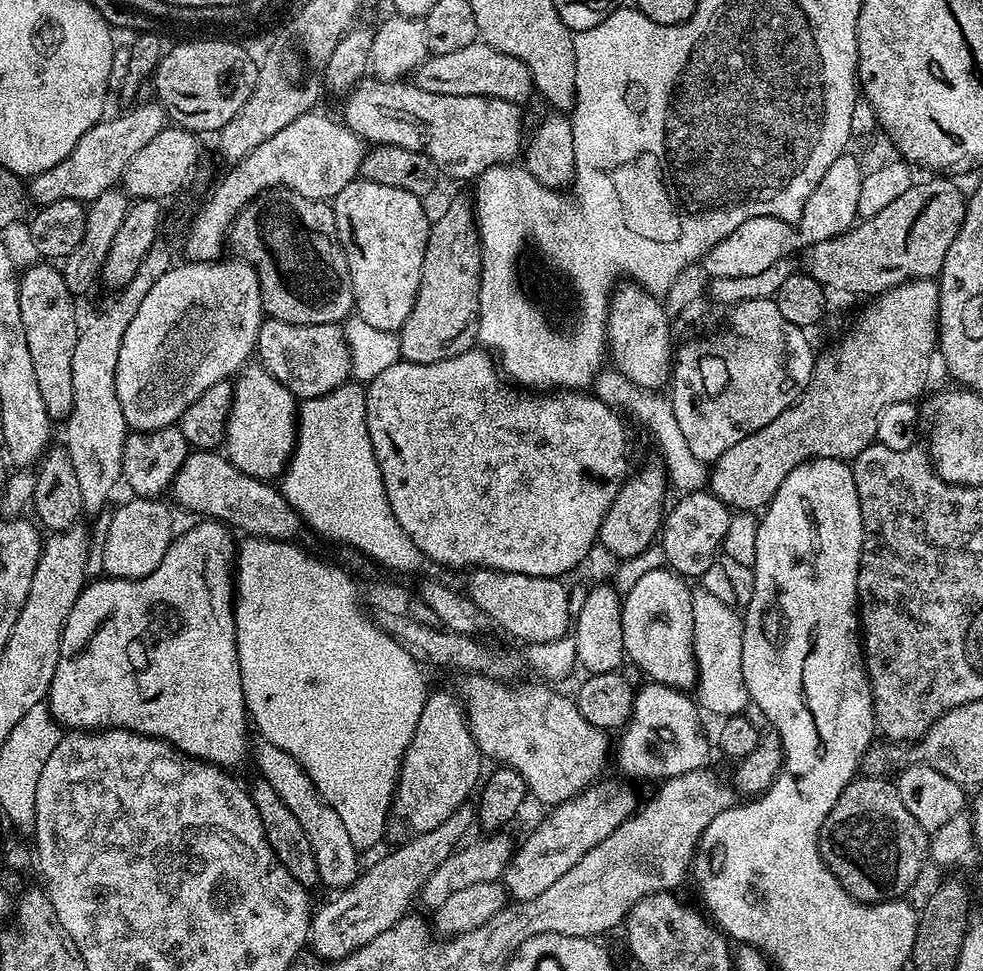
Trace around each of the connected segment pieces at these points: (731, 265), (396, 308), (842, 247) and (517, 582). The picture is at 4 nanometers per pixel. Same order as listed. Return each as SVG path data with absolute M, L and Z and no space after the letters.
M755 216L742 222L738 230L734 230L726 238L722 238L722 242L715 244L704 255L702 267L708 271L709 277L747 278L750 274L762 274L762 270L774 266L774 262L791 257L796 242L798 243L797 229L782 218Z
M363 178L350 181L331 201L338 238L350 270L355 315L378 330L399 333L402 322L414 310L430 227L424 204L421 197L406 190L378 186L378 182Z
M932 178L936 180L924 180L921 182L913 182L910 190L906 190L906 194L902 194L902 198L894 198L894 202L890 202L890 206L885 206L883 210L878 210L878 214L869 216L856 222L847 232L839 233L838 235L826 238L824 241L809 243L804 249L804 264L802 260L802 268L807 275L813 276L819 284L824 285L825 289L836 292L857 292L863 298L875 298L880 293L890 290L894 286L904 284L908 280L931 280L939 277L944 259L946 258L946 250L950 250L950 246L954 242L954 238L958 238L958 230L964 221L964 209L966 207L965 193L960 193L960 188L952 180L944 180L948 178Z
M493 568L473 569L467 576L466 594L486 613L493 625L498 624L522 643L529 645L557 641L569 633L572 608L570 612L570 598L563 581L555 577L495 571Z

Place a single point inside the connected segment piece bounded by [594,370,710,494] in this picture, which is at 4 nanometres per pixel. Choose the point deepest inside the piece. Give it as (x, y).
(683, 470)

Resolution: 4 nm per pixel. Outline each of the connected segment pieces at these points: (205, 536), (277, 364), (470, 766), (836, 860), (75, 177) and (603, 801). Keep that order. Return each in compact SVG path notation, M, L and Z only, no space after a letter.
M204 518L199 521L193 528L188 528L184 532L184 536L177 535L172 541L172 545L166 550L166 558L162 558L162 562L158 562L158 570L154 570L150 574L146 574L137 580L118 580L115 578L99 578L93 582L85 583L84 588L78 594L78 598L74 602L74 610L68 621L68 625L64 628L64 642L62 651L58 658L58 666L54 670L54 678L52 679L52 689L48 691L47 704L52 710L52 716L55 717L57 724L68 730L99 730L102 728L129 728L131 732L137 732L143 736L153 736L159 740L165 740L167 744L173 744L180 752L185 752L188 756L193 756L199 760L206 760L209 764L217 764L219 768L225 770L235 769L235 764L240 764L244 759L249 759L250 744L248 748L248 728L250 729L250 717L248 715L248 707L244 701L244 691L242 690L242 674L238 666L238 646L236 645L236 610L234 607L234 557L237 555L238 548L234 543L232 545L233 533L230 531L229 525L215 519Z
M265 319L258 330L255 355L261 356L262 366L301 401L330 394L330 390L349 383L352 376L350 346L340 324L291 324Z
M432 690L428 693L422 718L418 718L414 738L406 750L400 764L400 776L396 779L396 792L392 796L386 829L389 841L412 840L423 832L442 826L454 810L469 803L472 787L481 783L480 748L468 728L468 713L464 711L461 697L452 692Z
M865 775L848 785L820 832L820 853L838 882L856 900L881 904L907 897L930 860L930 836L902 806L895 783Z
M158 102L137 103L129 112L121 116L105 118L95 124L82 138L78 138L78 146L58 162L58 166L50 166L42 174L31 177L26 184L26 192L33 205L43 206L50 202L78 200L91 202L123 181L126 166L130 166L130 158L147 146L153 138L169 123L168 114Z
M593 783L572 799L555 805L549 811L552 813L525 838L524 845L513 851L502 877L507 895L511 899L513 896L513 901L529 900L554 886L570 866L577 864L591 848L598 846L598 842L614 834L614 830L636 811L638 801L626 785L600 783Z

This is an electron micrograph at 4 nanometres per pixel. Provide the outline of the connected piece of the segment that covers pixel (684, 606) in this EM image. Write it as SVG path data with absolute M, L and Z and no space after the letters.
M667 566L654 568L638 577L628 593L624 592L621 606L622 642L624 655L629 661L634 660L649 681L665 684L671 688L688 690L698 679L696 650L694 648L694 614L692 613L693 589L688 589L689 581L679 576Z

